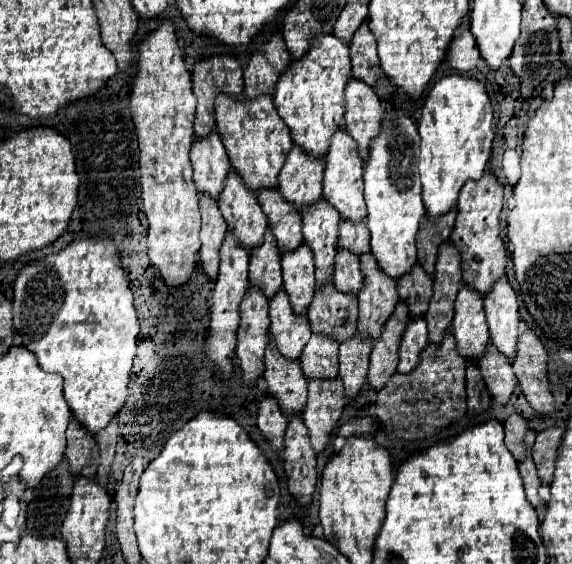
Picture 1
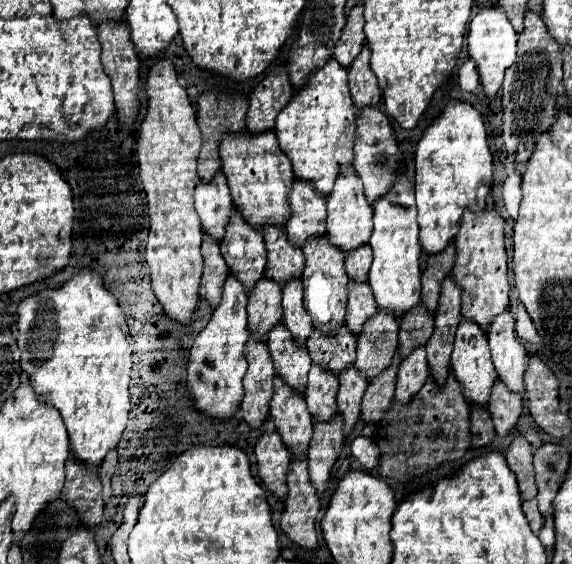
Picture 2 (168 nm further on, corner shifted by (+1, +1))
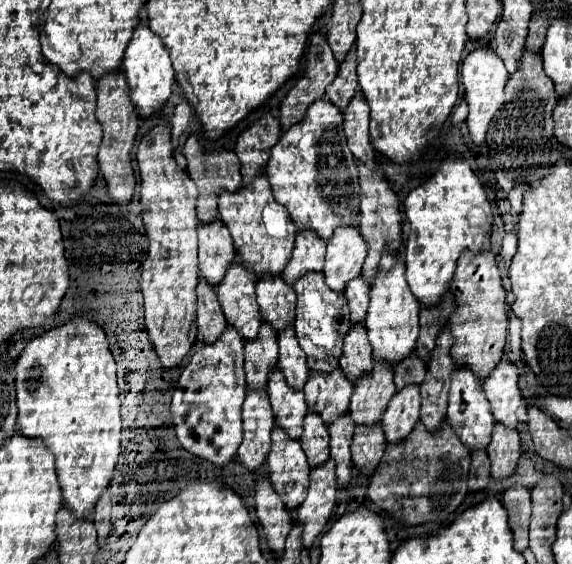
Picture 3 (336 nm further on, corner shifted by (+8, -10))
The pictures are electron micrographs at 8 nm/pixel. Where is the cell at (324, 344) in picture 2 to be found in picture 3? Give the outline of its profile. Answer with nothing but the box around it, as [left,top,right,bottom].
[304,369,354,425]

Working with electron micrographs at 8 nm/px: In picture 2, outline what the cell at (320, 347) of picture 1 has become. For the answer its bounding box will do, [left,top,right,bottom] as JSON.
[305,364,337,422]

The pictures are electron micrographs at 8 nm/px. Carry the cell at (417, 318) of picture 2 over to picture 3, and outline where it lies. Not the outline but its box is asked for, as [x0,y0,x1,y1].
[394,355,424,391]

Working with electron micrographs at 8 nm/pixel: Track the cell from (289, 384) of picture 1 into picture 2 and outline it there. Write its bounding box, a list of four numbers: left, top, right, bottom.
[271,376,313,456]

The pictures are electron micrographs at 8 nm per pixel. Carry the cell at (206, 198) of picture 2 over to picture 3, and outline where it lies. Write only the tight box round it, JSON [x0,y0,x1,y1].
[198,221,236,287]

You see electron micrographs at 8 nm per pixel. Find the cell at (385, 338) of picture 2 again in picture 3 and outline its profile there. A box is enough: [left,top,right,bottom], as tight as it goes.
[350,361,396,427]

